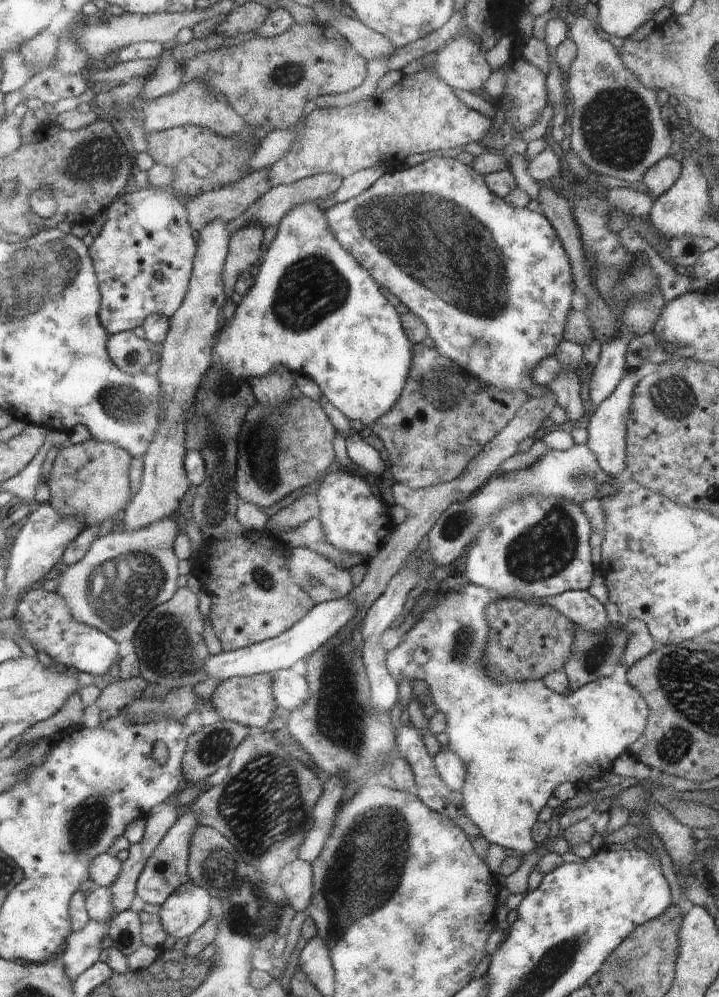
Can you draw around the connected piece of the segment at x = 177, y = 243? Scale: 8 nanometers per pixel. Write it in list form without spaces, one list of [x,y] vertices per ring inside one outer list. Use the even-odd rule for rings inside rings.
[[[146,187],[127,191],[107,210],[107,215],[107,223],[90,247],[101,281],[101,319],[105,327],[113,336],[136,330],[138,326],[143,327],[146,319],[154,314],[168,317],[176,315],[189,294],[199,251],[187,205],[172,190]]]

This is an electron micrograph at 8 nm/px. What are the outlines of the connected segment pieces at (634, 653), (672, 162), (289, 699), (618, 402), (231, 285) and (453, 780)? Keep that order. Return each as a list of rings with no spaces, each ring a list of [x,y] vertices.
[[[628,619],[622,630],[630,638],[629,643],[626,644],[626,652],[622,657],[622,664],[619,665],[619,669],[616,672],[613,672],[613,676],[626,678],[628,668],[632,668],[634,662],[644,658],[646,654],[650,654],[655,649],[656,643],[653,641],[646,623],[641,620]]]
[[[666,157],[648,171],[642,180],[647,186],[650,196],[653,199],[665,194],[678,179],[681,178],[681,161],[673,157]]]
[[[280,669],[274,674],[274,688],[277,690],[277,702],[282,708],[296,710],[298,706],[306,704],[310,698],[310,688],[307,680],[292,669]]]
[[[633,370],[625,373],[614,392],[598,405],[594,414],[584,423],[588,432],[588,440],[585,444],[596,454],[600,468],[610,476],[612,483],[616,479],[628,478],[625,470],[625,463],[628,462],[628,445],[625,438],[628,434],[628,418],[633,394],[637,388],[637,381],[633,373]]]
[[[246,224],[240,230],[233,232],[230,256],[226,262],[226,284],[228,284],[229,298],[236,295],[238,279],[245,271],[252,269],[252,264],[260,258],[262,252],[262,236],[264,229],[257,224]]]
[[[446,746],[440,748],[433,761],[444,784],[455,792],[461,792],[466,778],[463,759],[452,748]]]

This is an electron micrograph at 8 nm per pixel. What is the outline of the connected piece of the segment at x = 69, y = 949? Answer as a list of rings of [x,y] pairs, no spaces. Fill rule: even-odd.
[[[92,919],[84,930],[73,931],[70,934],[62,957],[66,970],[74,981],[102,958],[102,944],[104,944],[104,938],[111,934],[112,921],[98,922]]]

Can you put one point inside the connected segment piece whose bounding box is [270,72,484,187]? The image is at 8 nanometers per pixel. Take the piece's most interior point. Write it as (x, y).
(419, 114)

